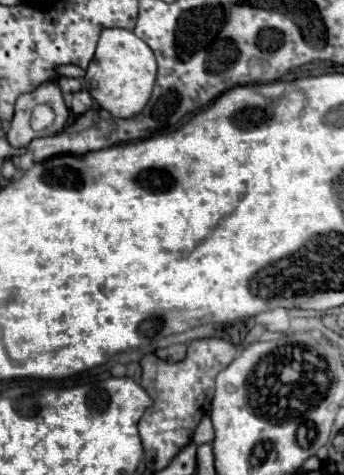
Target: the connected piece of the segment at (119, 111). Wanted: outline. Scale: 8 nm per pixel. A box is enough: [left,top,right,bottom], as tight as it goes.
[87,28,157,118]

